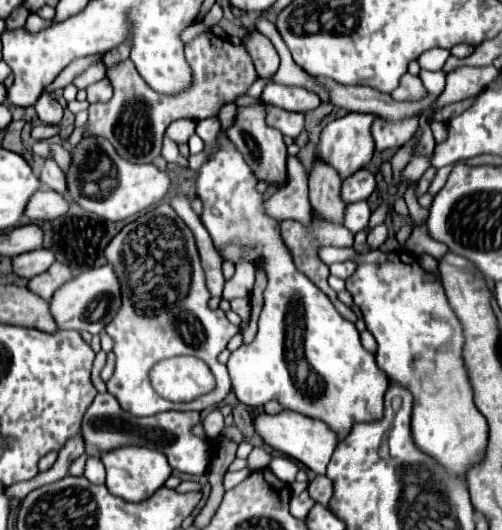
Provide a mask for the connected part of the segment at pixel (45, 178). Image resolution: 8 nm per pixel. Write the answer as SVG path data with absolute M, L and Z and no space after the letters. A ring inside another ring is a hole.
M47 160L43 162L43 168L39 170L39 180L49 186L51 190L65 194L67 192L67 178L63 174L63 170L57 166L55 160Z

